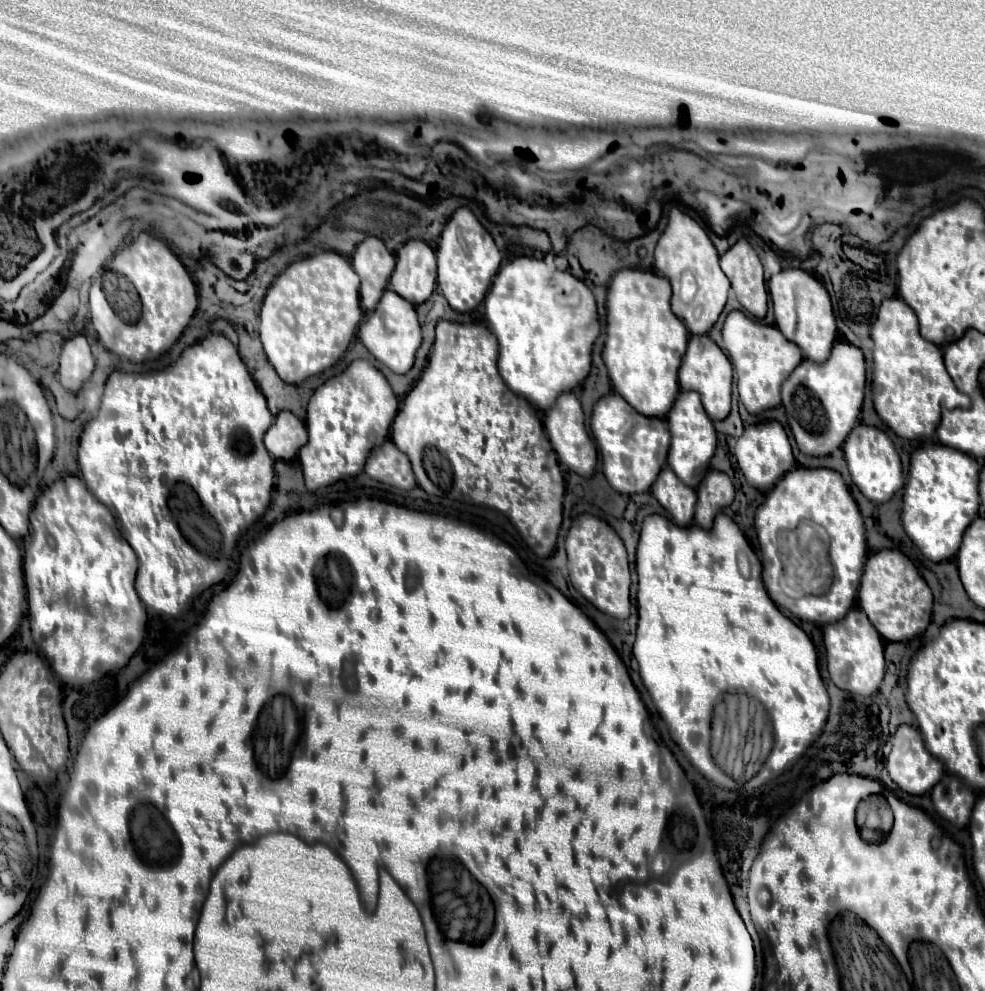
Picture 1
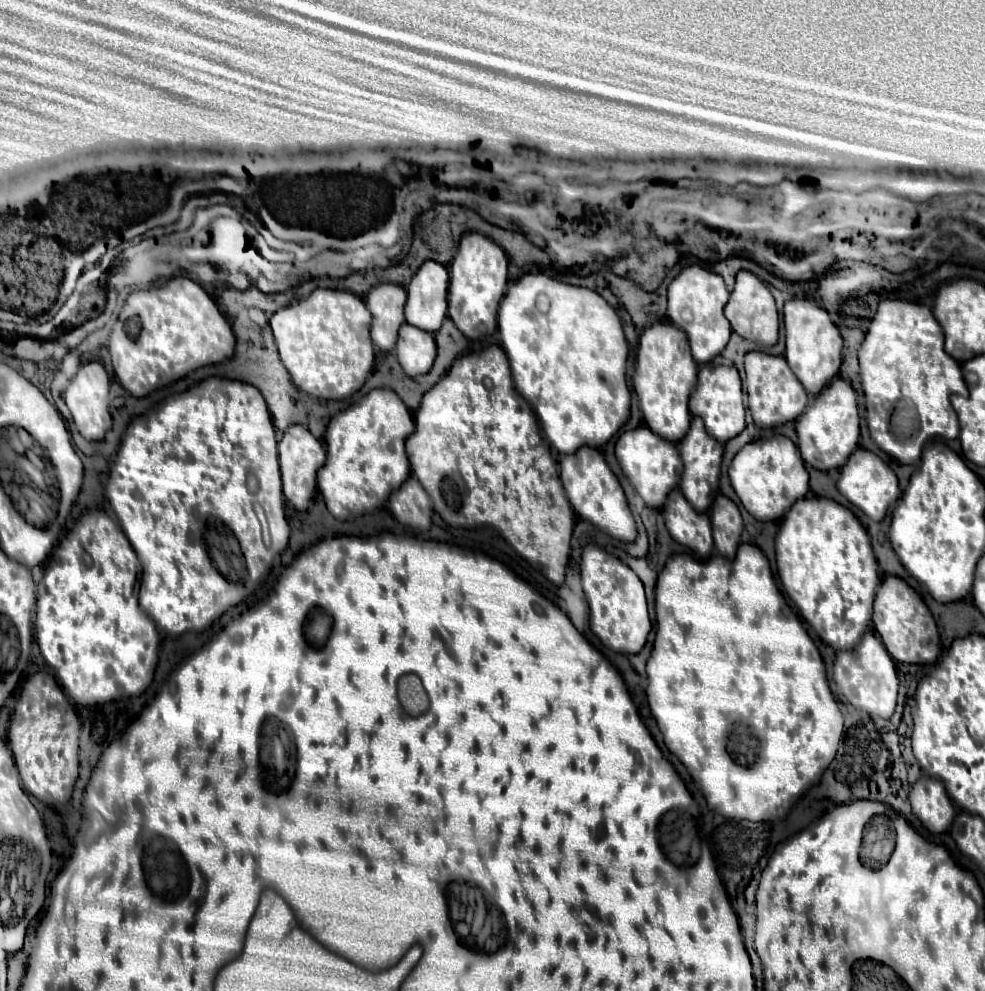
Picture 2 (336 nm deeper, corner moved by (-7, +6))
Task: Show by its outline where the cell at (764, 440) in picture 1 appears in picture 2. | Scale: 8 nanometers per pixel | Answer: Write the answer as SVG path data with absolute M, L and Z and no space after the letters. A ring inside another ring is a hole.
M776 434L772 440L746 444L734 456L728 474L744 508L758 520L780 520L792 502L808 494L808 472L798 456L796 444L784 434Z

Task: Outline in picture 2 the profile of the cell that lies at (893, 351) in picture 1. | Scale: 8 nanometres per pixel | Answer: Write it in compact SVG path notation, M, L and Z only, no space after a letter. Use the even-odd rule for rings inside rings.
M882 300L858 350L858 360L870 436L884 452L902 464L912 464L920 458L930 438L942 436L952 440L958 436L960 426L950 396L968 396L968 388L960 374L960 362L944 350L944 334L928 306L906 300ZM900 398L914 402L920 414L920 434L914 442L900 442L890 430L890 414Z

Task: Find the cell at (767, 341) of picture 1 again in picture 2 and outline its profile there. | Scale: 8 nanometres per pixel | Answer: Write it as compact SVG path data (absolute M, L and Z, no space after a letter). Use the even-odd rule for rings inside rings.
M758 350L744 354L746 368L746 390L748 390L748 408L758 426L780 426L796 420L804 406L808 406L808 394L802 382L792 374L784 356L772 356Z

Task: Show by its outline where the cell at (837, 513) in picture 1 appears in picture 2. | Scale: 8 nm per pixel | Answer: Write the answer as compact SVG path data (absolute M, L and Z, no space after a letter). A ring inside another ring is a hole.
M814 494L810 498L804 496L796 500L782 518L776 534L776 566L786 594L796 604L802 618L826 644L830 644L834 650L850 650L856 646L856 642L860 642L862 634L870 628L872 600L880 584L880 574L870 538L860 520L846 506Z

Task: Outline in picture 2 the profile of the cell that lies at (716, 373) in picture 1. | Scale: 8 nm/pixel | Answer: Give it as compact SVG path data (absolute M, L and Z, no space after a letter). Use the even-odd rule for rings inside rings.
M714 362L700 364L696 386L690 394L690 412L702 416L708 434L712 434L718 442L726 442L738 436L746 426L744 402L742 402L742 382L740 382L738 370L734 366L714 364Z

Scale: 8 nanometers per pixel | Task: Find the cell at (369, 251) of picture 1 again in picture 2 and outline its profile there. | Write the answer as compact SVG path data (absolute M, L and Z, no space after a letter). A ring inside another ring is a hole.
M382 282L366 294L366 306L372 312L372 340L380 350L392 350L400 324L404 322L406 290L400 284Z

